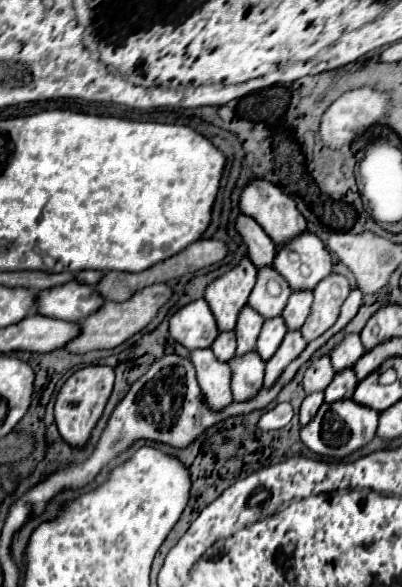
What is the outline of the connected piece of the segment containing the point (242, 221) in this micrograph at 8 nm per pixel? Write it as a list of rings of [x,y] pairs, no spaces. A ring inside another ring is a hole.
[[[240,214],[236,218],[236,232],[242,240],[242,244],[248,248],[248,258],[256,266],[272,266],[272,256],[274,256],[274,242],[270,236],[254,222],[250,216]]]

